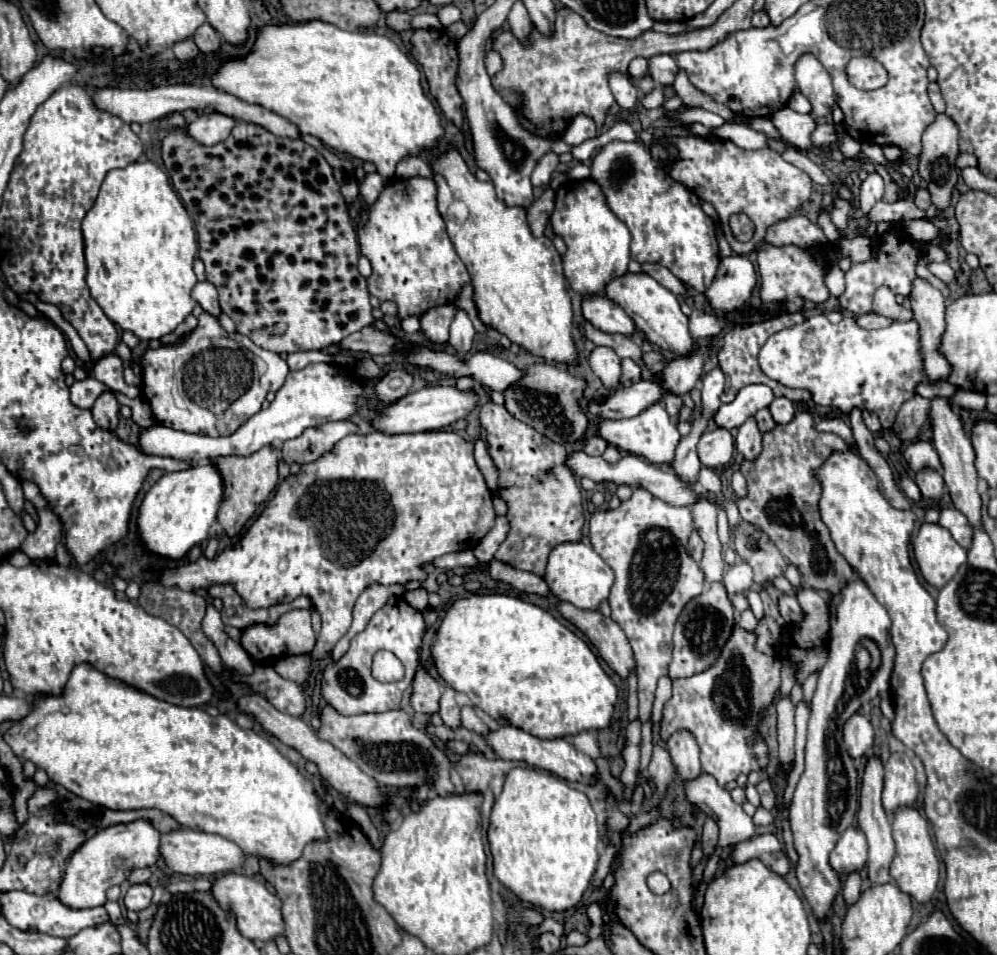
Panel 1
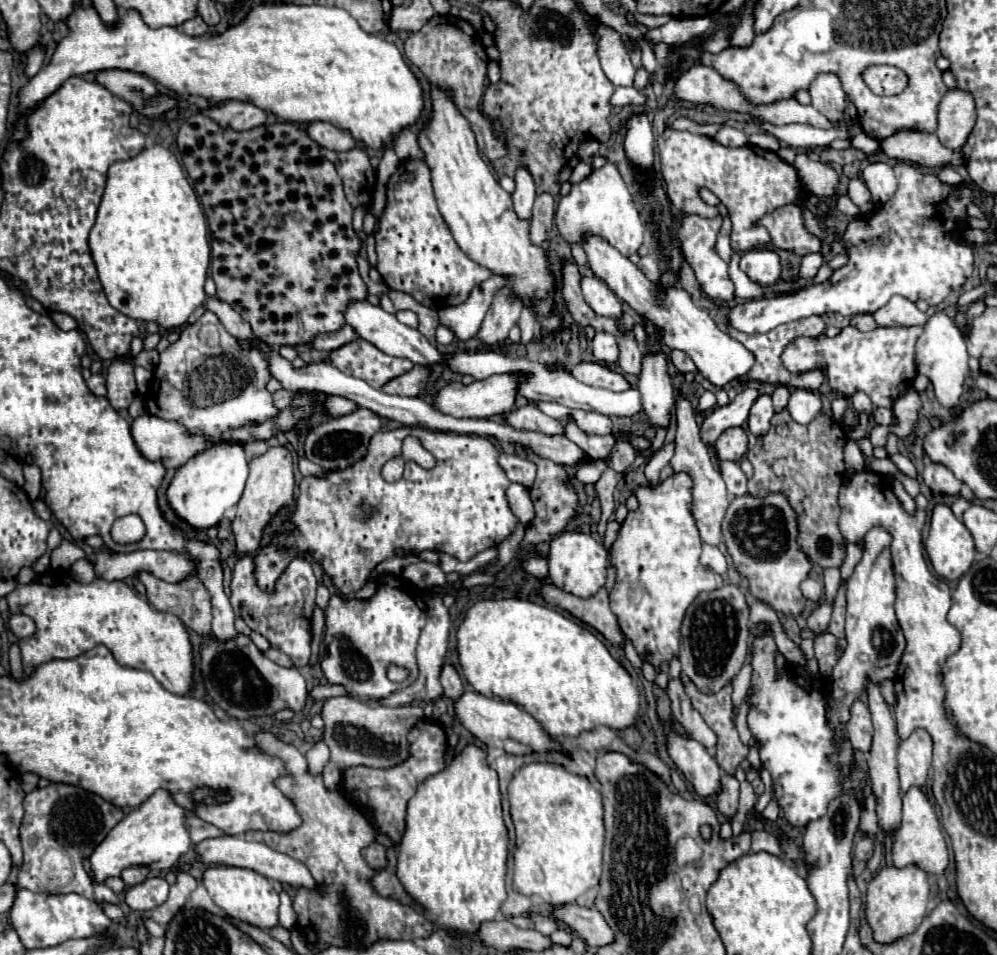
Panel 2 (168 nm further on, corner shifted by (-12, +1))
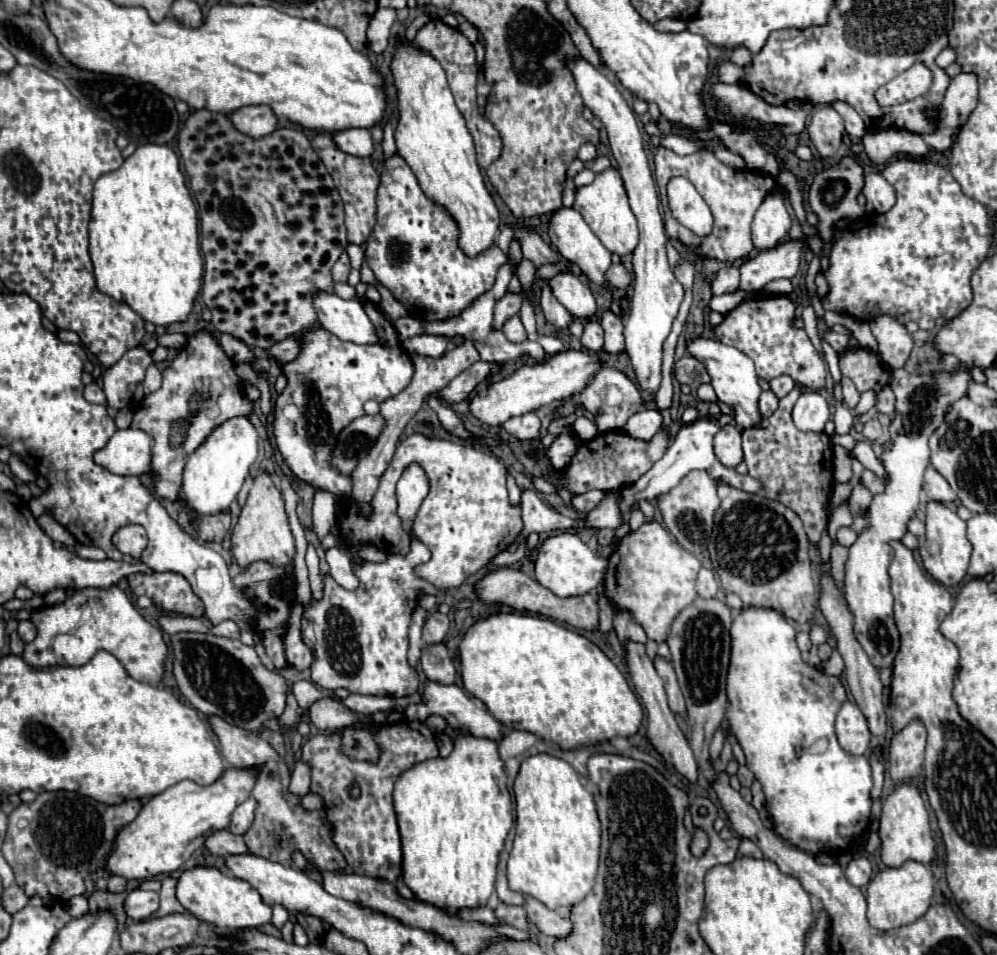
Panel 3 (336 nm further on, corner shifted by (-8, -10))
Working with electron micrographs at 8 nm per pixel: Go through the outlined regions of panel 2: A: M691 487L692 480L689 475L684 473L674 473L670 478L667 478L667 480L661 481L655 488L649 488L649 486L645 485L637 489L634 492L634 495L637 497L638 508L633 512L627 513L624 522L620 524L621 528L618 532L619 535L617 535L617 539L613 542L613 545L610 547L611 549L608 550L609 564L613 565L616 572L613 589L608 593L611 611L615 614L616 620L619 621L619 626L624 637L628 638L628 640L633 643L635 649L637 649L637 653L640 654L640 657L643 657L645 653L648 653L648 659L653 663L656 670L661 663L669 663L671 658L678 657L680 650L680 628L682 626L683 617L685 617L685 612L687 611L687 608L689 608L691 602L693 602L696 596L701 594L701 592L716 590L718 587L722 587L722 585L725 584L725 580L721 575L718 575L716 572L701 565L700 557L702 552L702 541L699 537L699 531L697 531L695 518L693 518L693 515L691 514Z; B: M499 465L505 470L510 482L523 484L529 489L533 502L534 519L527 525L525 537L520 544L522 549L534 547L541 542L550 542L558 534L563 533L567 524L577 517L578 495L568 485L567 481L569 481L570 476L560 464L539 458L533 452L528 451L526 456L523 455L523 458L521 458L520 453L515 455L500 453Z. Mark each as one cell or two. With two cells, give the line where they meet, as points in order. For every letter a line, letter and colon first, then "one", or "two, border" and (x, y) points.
A: one
B: two, border (526, 455), (536, 468), (535, 477), (530, 488)

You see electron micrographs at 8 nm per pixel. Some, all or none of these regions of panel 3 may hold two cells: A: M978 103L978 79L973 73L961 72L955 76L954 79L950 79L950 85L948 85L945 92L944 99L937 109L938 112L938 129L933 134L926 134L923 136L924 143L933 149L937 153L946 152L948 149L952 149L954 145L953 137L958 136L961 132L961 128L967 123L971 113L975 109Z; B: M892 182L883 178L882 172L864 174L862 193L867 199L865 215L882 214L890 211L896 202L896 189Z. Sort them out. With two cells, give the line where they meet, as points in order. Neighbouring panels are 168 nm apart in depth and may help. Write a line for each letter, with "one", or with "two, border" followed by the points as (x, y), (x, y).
A: one
B: one

